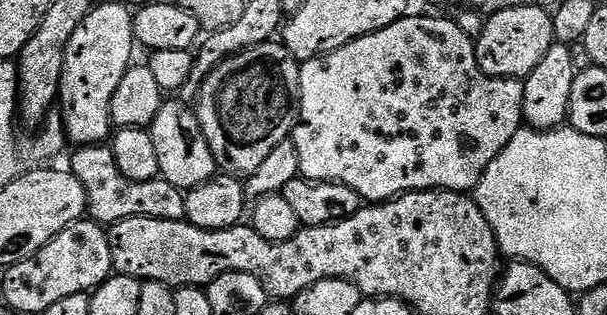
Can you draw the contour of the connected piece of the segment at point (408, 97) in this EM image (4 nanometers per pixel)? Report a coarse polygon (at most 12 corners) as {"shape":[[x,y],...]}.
{"shape":[[447,18],[299,67],[302,177],[474,191],[523,121]]}

